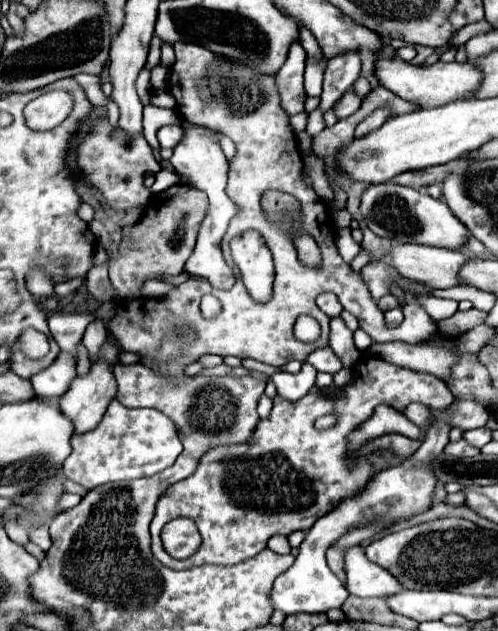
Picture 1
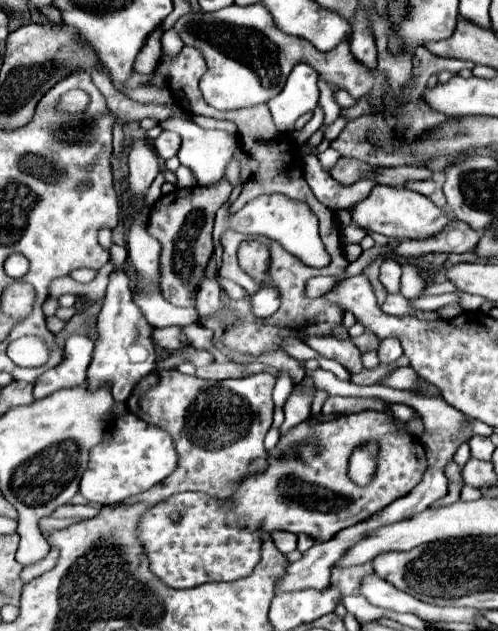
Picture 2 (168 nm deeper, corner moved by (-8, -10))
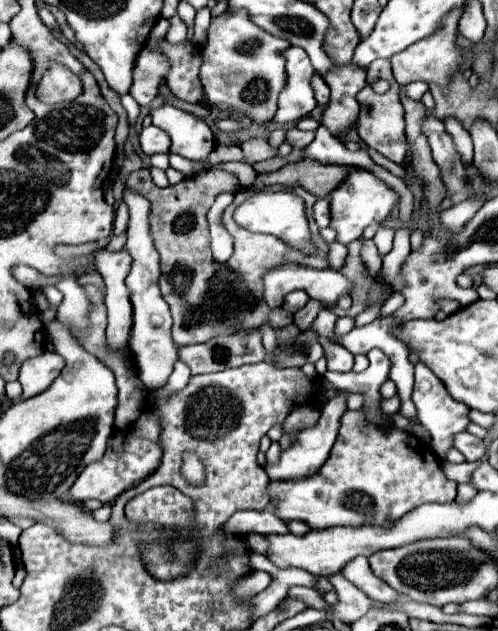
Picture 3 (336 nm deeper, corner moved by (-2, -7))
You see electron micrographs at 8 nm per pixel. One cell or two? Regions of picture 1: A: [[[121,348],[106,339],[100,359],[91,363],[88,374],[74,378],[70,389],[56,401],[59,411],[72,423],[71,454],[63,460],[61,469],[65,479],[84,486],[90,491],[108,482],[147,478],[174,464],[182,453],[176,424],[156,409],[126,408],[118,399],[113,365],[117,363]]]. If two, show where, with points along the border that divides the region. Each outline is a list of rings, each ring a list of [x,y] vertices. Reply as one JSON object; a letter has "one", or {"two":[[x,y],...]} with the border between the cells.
{"A":{"two":[[114,399],[107,404],[101,419],[92,429],[73,435]]}}

